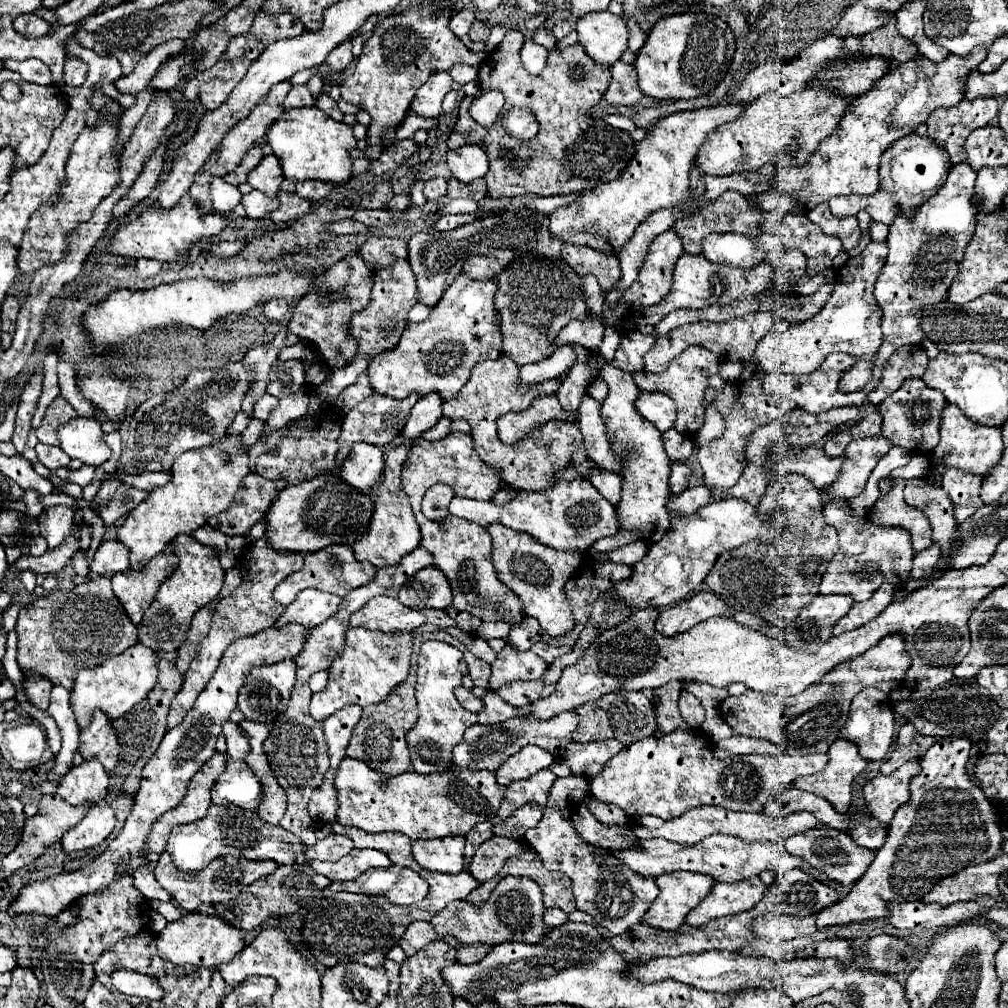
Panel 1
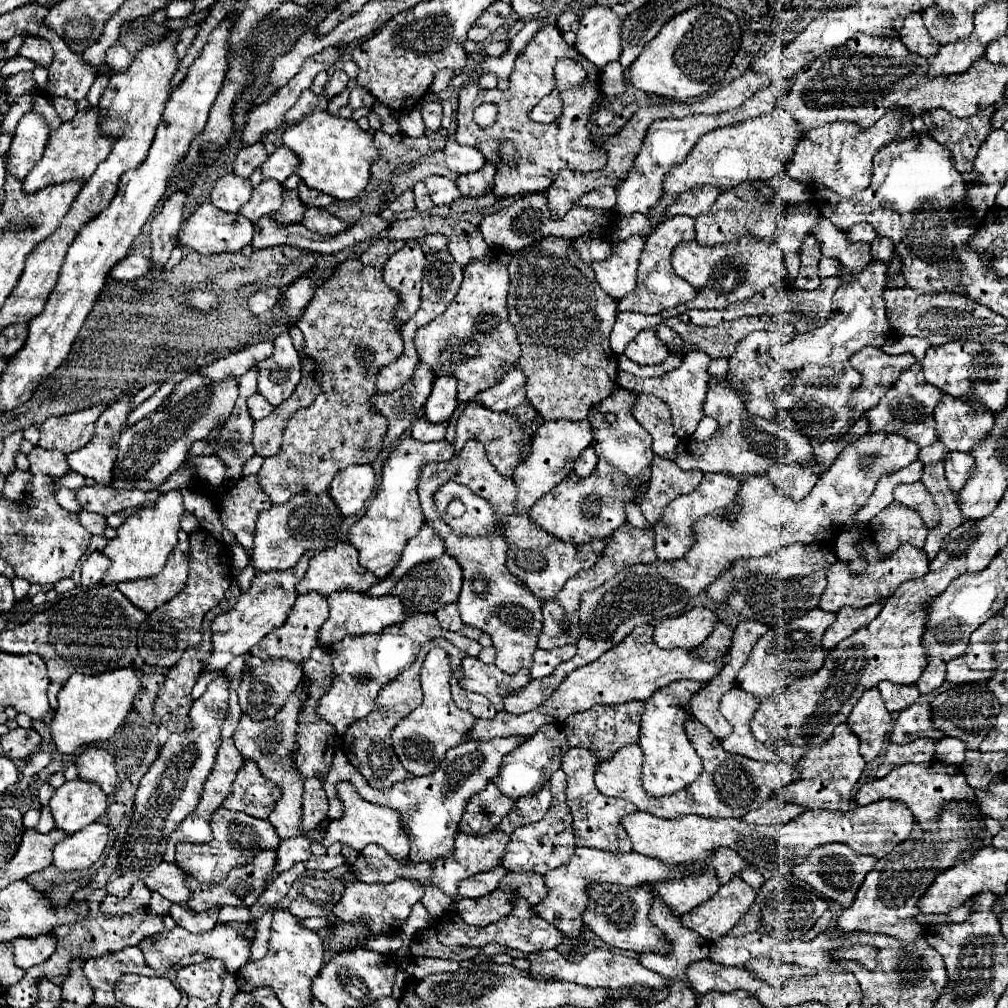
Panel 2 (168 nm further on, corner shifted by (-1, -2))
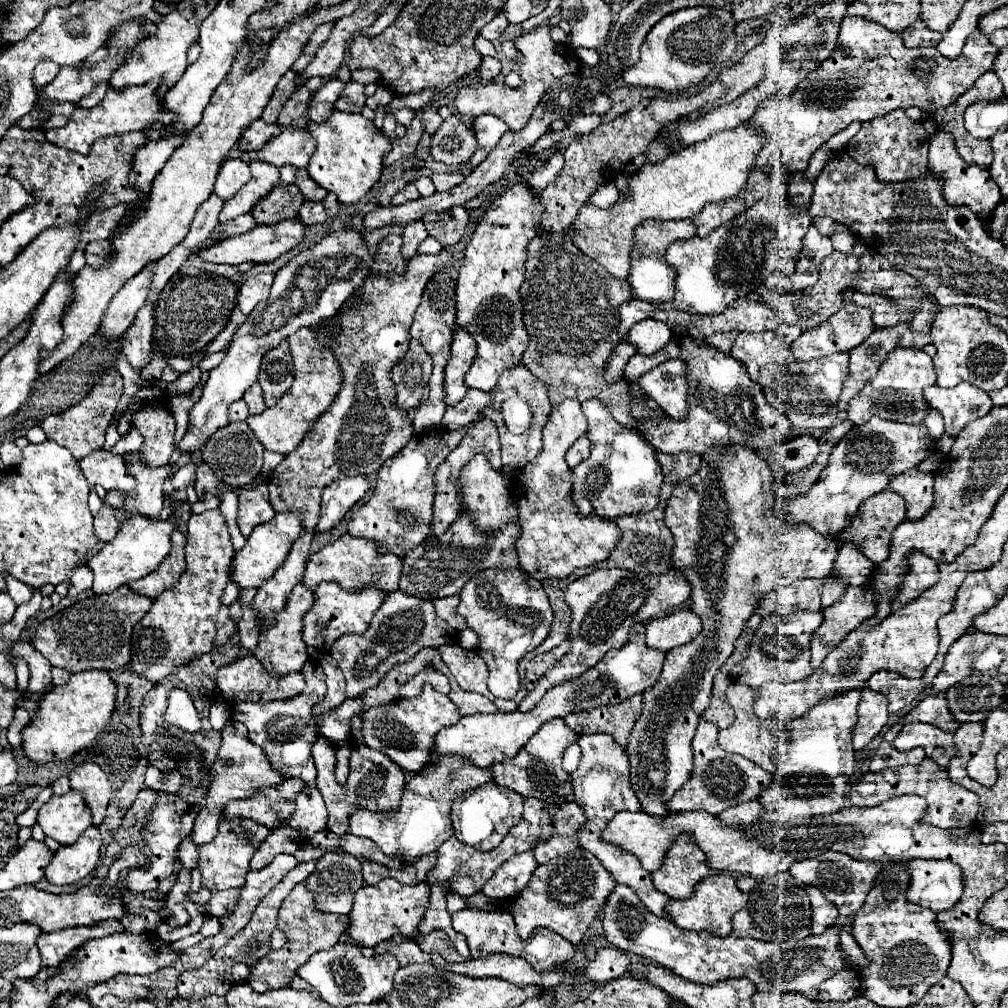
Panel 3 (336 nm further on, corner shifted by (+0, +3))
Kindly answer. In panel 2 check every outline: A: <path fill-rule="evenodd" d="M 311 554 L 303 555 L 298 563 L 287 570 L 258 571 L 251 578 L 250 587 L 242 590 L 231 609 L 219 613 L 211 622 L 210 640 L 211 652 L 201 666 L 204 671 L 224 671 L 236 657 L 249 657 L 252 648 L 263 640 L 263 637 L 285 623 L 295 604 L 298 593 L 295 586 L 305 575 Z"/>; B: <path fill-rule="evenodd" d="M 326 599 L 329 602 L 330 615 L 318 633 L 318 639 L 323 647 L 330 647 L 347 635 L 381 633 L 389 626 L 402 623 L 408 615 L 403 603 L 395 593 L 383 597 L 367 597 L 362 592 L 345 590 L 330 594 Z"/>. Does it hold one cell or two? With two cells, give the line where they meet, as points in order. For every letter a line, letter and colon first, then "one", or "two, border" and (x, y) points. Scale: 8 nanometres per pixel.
A: one
B: one

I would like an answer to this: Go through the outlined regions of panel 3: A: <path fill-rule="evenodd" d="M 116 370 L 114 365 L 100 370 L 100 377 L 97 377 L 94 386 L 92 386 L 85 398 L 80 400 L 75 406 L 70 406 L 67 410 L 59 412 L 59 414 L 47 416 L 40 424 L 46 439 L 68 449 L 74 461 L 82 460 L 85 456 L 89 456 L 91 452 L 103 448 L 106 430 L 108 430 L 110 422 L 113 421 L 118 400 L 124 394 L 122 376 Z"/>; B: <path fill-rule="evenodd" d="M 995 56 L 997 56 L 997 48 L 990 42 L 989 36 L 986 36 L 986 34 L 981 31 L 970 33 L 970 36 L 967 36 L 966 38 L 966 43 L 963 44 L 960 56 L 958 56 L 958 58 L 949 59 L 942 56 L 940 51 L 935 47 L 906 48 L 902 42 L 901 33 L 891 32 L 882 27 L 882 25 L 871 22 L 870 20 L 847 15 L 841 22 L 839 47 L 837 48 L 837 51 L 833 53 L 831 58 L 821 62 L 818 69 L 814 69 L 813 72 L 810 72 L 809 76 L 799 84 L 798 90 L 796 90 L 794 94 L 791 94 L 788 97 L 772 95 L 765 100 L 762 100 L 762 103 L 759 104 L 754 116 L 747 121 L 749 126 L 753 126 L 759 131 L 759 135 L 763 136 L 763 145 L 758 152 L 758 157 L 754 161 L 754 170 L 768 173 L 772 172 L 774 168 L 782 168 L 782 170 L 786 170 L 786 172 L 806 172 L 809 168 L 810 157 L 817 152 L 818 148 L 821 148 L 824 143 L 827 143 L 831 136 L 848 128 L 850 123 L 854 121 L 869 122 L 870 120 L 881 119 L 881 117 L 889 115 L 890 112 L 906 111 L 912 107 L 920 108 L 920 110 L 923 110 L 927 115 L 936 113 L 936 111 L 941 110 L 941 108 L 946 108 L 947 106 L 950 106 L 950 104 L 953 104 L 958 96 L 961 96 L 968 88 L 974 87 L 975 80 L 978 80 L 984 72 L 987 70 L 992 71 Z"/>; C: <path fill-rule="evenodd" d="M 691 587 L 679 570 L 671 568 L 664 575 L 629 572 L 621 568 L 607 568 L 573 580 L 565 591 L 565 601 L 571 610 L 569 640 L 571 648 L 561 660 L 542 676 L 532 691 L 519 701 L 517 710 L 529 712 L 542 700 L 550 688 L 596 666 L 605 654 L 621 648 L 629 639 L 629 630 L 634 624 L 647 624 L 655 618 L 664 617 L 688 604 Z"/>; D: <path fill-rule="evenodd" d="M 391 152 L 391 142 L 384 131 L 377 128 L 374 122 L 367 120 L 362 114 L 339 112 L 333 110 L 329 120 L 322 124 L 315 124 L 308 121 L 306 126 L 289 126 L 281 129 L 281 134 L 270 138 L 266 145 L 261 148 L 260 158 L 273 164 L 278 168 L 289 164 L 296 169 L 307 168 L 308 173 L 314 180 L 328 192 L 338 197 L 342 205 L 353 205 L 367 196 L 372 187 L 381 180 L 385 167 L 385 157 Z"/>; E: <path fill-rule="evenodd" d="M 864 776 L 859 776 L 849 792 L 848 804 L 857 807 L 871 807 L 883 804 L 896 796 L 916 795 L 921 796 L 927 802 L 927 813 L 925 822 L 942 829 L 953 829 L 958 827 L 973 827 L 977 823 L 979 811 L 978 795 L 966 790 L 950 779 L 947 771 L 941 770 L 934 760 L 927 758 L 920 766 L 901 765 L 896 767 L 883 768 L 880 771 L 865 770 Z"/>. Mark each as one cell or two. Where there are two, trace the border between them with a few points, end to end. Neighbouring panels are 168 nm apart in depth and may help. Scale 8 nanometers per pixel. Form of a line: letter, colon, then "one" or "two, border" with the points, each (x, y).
A: one
B: one
C: one
D: two, border (304, 127), (313, 137), (315, 143), (315, 150), (309, 158), (307, 167)
E: one

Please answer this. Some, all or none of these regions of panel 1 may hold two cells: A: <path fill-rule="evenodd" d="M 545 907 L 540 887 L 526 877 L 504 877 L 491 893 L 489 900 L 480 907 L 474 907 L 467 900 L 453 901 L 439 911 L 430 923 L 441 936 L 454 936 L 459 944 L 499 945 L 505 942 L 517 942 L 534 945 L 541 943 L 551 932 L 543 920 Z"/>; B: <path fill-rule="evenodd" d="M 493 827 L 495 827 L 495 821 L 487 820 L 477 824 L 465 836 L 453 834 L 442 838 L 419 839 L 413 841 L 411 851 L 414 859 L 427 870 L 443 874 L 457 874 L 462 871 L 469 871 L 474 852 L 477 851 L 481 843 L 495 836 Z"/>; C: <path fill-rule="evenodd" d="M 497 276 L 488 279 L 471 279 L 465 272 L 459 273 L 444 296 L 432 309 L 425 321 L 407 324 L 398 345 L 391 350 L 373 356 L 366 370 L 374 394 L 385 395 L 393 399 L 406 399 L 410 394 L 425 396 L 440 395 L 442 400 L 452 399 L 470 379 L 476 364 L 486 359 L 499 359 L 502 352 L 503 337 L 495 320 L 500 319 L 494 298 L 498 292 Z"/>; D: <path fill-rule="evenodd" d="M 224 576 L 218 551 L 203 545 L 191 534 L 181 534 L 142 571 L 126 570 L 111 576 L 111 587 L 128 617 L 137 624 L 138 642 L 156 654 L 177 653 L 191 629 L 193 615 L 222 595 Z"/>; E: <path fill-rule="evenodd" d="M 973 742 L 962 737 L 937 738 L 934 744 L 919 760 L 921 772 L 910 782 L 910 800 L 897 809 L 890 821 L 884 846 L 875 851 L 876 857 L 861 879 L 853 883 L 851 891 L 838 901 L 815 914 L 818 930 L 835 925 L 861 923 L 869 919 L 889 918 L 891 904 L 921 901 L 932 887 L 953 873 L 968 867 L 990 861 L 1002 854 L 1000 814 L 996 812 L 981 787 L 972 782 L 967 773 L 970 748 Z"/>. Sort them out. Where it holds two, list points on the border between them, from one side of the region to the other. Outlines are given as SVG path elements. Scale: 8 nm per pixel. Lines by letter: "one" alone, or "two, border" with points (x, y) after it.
A: one
B: two, border (465, 836), (464, 853), (463, 870)
C: one
D: two, border (172, 545), (178, 562), (172, 572), (160, 584), (141, 620), (136, 623)
E: one

